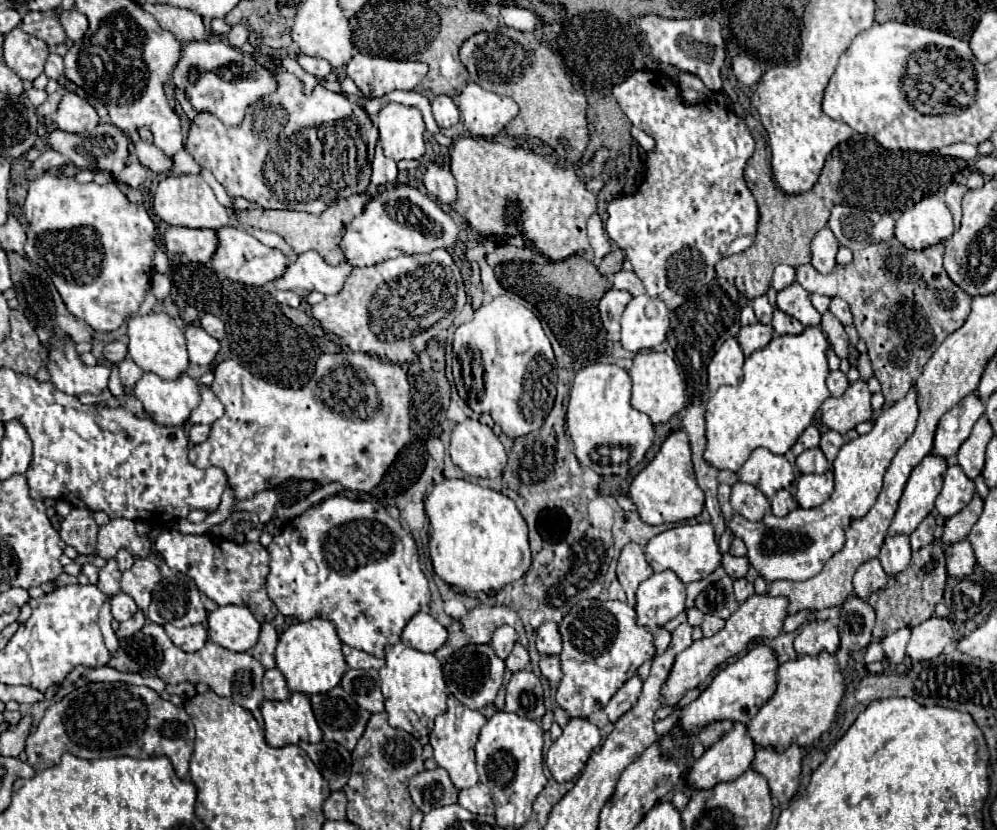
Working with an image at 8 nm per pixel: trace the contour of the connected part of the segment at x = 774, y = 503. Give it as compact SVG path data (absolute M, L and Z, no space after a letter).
M781 489L771 497L771 507L773 507L773 515L775 517L783 517L787 513L791 513L793 509L797 509L797 501L791 495L791 491Z

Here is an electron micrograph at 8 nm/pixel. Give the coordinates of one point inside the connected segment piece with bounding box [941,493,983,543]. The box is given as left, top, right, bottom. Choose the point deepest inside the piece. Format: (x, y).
(957, 527)

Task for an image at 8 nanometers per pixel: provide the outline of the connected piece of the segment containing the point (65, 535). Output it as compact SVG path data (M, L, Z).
M73 507L71 513L61 523L61 539L75 547L79 555L95 555L99 525L93 519L91 509Z

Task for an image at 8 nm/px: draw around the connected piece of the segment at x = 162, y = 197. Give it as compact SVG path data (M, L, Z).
M167 175L159 181L153 195L155 213L167 223L191 229L221 229L229 225L227 209L217 201L213 189L203 181L201 175Z

